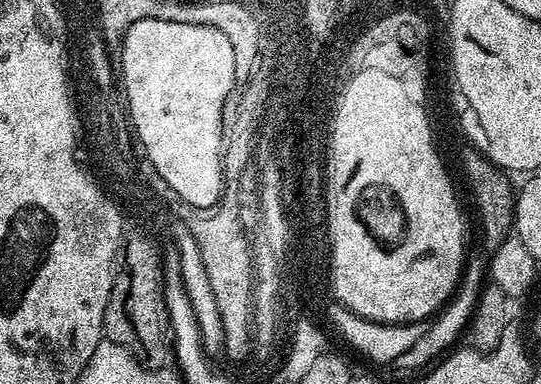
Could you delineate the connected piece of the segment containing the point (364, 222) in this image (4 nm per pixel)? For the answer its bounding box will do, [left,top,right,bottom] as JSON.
[331,70,467,324]

